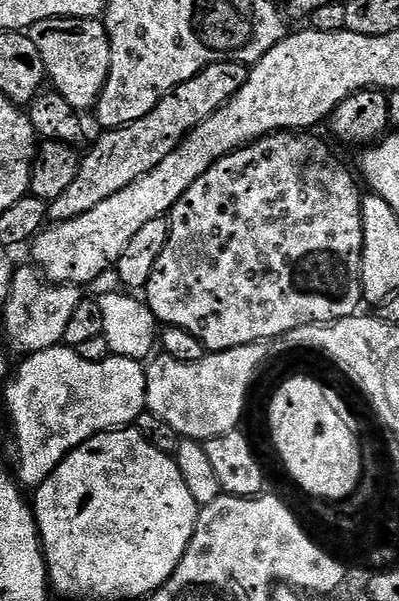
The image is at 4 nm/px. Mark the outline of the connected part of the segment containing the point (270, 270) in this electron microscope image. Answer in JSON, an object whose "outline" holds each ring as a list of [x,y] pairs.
{"outline":[[[288,131],[262,137],[260,141],[254,141],[213,163],[213,167],[209,167],[209,171],[205,171],[205,175],[201,175],[201,179],[197,179],[197,183],[193,183],[185,195],[181,195],[169,214],[169,239],[165,243],[165,251],[161,251],[145,290],[147,306],[153,311],[156,322],[189,331],[210,352],[220,353],[254,341],[270,342],[271,337],[282,338],[283,334],[302,325],[324,325],[352,316],[351,293],[347,290],[347,252],[363,240],[365,201],[359,198],[360,182],[357,177],[355,182],[354,175],[331,154],[330,147],[311,136],[315,135],[307,131]]]}

